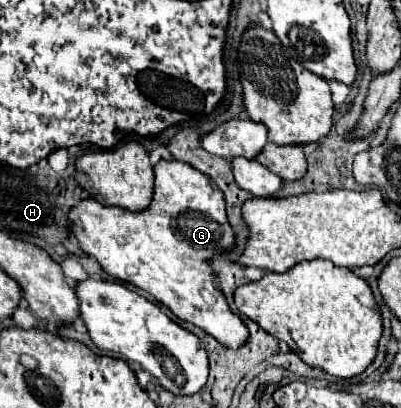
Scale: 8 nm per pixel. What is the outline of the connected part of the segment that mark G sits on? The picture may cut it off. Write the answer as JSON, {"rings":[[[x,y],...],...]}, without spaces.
{"rings":[[[161,159],[155,165],[155,193],[147,209],[143,211],[129,211],[117,205],[105,207],[93,197],[83,199],[79,205],[75,205],[67,213],[69,231],[77,237],[79,247],[99,261],[103,271],[107,271],[111,277],[125,281],[133,287],[139,287],[147,293],[151,293],[161,305],[165,305],[175,317],[181,321],[193,323],[213,335],[219,343],[223,343],[229,349],[239,349],[243,341],[247,341],[247,327],[243,321],[231,313],[223,293],[215,287],[215,277],[209,267],[209,259],[233,245],[233,229],[227,221],[225,213],[225,201],[223,193],[219,189],[213,189],[211,179],[197,171],[193,165],[171,159]]]}

